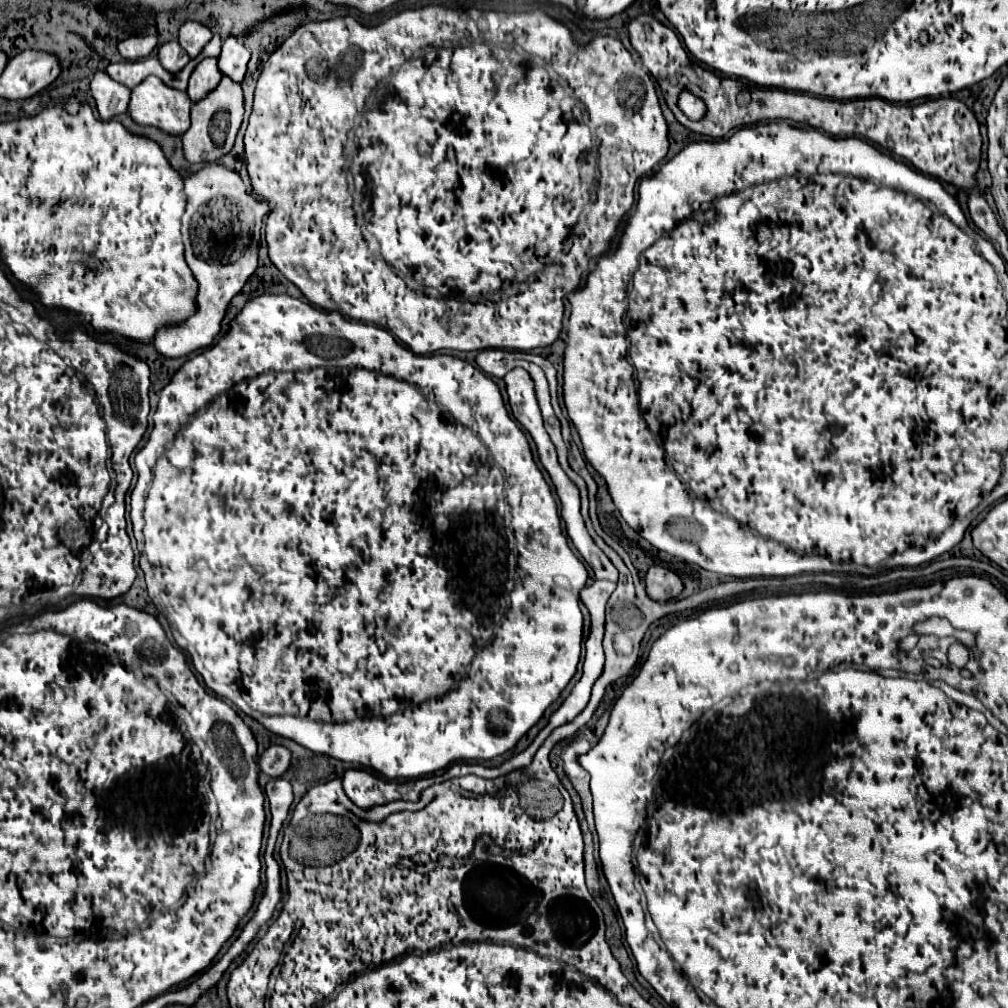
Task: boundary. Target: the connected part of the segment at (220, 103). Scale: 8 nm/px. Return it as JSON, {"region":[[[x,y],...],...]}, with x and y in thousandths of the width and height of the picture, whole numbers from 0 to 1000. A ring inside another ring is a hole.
{"region":[[[225,74],[219,76],[217,84],[211,90],[207,90],[203,98],[191,102],[189,106],[189,126],[182,134],[182,148],[186,160],[207,162],[227,152],[233,142],[235,130],[241,122],[241,114],[243,114],[243,98],[239,82],[231,82],[231,78],[227,78]]]}

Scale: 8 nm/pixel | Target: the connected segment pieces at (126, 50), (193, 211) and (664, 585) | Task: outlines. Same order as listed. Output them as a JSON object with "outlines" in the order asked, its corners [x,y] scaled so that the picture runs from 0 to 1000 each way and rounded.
{"outlines":[[[[152,35],[126,37],[126,39],[122,39],[122,41],[116,45],[118,53],[120,53],[124,59],[128,59],[128,61],[142,59],[142,57],[150,55],[154,47],[156,47],[156,37],[152,37]]],[[[207,162],[184,176],[186,209],[182,213],[182,237],[186,261],[197,279],[195,311],[180,322],[162,324],[154,332],[154,346],[166,356],[178,356],[205,346],[215,330],[229,297],[241,287],[255,267],[257,229],[267,205],[265,199],[249,191],[241,178],[219,162]]],[[[646,563],[640,570],[642,590],[650,596],[666,596],[678,586],[676,574],[660,563]]]]}

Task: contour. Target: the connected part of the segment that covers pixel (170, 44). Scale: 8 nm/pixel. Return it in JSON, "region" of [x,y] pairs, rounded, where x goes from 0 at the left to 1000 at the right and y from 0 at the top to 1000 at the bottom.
{"region":[[[166,41],[158,47],[158,59],[166,70],[176,72],[186,64],[188,55],[184,55],[184,49],[176,41]]]}

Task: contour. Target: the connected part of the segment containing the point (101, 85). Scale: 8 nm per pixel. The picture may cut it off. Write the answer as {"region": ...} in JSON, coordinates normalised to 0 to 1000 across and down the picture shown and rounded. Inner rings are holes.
{"region":[[[96,70],[90,78],[90,94],[96,100],[96,110],[100,118],[112,118],[118,112],[126,110],[130,88],[108,78],[104,70]]]}

